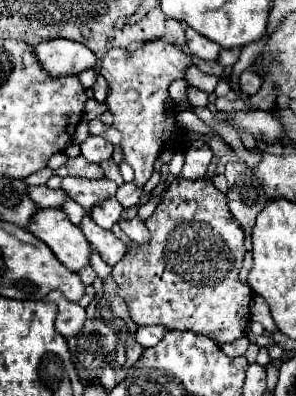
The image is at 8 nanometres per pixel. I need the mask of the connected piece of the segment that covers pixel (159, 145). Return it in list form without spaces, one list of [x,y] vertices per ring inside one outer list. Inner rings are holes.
[[[161,39],[147,41],[131,55],[125,49],[111,49],[99,63],[99,73],[109,85],[105,103],[113,113],[113,127],[123,137],[121,149],[125,161],[135,169],[135,183],[139,187],[149,181],[153,173],[153,163],[165,149],[181,151],[183,131],[173,119],[177,111],[167,109],[167,101],[171,101],[169,85],[177,79],[185,79],[185,71],[189,65],[193,65],[191,55],[187,55],[181,47],[165,43]]]

